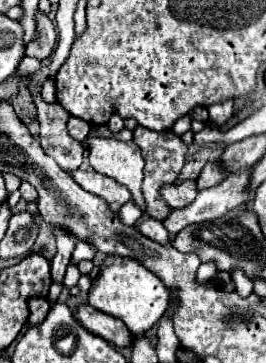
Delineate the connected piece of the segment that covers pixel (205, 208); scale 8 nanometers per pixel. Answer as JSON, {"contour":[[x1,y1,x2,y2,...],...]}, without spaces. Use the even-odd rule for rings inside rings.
{"contour":[[236,172,230,174,226,180,216,184,214,188,206,188,198,192,196,200,184,208,174,208,170,214,162,220,162,226,176,234,178,230,186,228,188,224,196,224,200,220,214,220,222,218,228,210,240,206,250,196,244,192,248,184,248,172]]}

